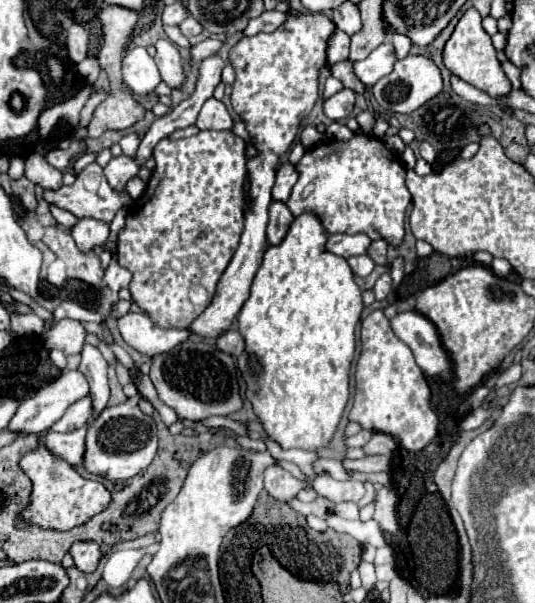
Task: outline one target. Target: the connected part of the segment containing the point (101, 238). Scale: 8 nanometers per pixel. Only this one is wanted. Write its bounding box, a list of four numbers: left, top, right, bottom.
[71,220,109,252]

